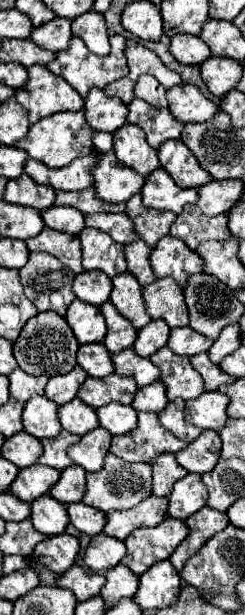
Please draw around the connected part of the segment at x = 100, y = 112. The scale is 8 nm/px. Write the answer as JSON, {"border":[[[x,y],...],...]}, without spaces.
{"border":[[[93,88],[85,98],[85,118],[95,130],[115,132],[127,122],[127,106],[119,98],[107,96],[101,88]]]}

